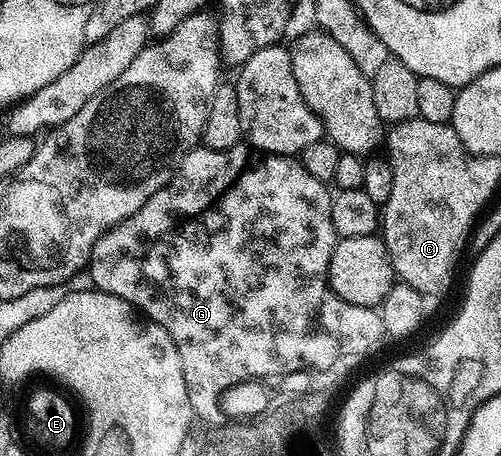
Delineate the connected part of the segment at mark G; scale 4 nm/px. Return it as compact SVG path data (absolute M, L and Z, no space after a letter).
M241 144L234 148L226 148L225 150L205 150L197 148L189 150L183 158L180 159L179 166L176 167L176 173L172 175L172 179L166 183L158 192L154 192L154 196L150 196L150 200L146 200L146 204L142 204L142 208L138 208L138 212L134 212L134 216L130 216L126 220L122 220L117 226L111 226L110 229L102 237L97 240L92 249L92 255L88 258L86 273L91 276L93 287L107 294L118 296L122 300L126 300L130 305L135 306L137 311L149 322L156 322L162 328L166 328L166 332L170 336L170 340L174 340L174 348L178 352L178 360L182 360L182 376L186 380L186 392L190 400L190 408L198 409L204 418L211 419L211 422L218 421L220 409L219 394L224 392L226 388L232 385L238 385L240 382L250 380L265 380L264 378L276 378L281 376L293 376L303 371L310 370L328 370L343 354L368 354L380 341L385 341L386 335L384 325L382 324L382 316L379 309L371 306L359 306L358 304L350 304L346 300L342 300L342 296L338 296L332 290L332 285L328 282L328 269L330 268L330 256L334 252L337 244L337 236L334 232L334 220L330 220L330 204L332 203L333 191L327 185L318 180L314 180L314 176L310 176L310 172L306 172L306 168L295 157L287 154L265 154L259 150L253 150L247 144Z

